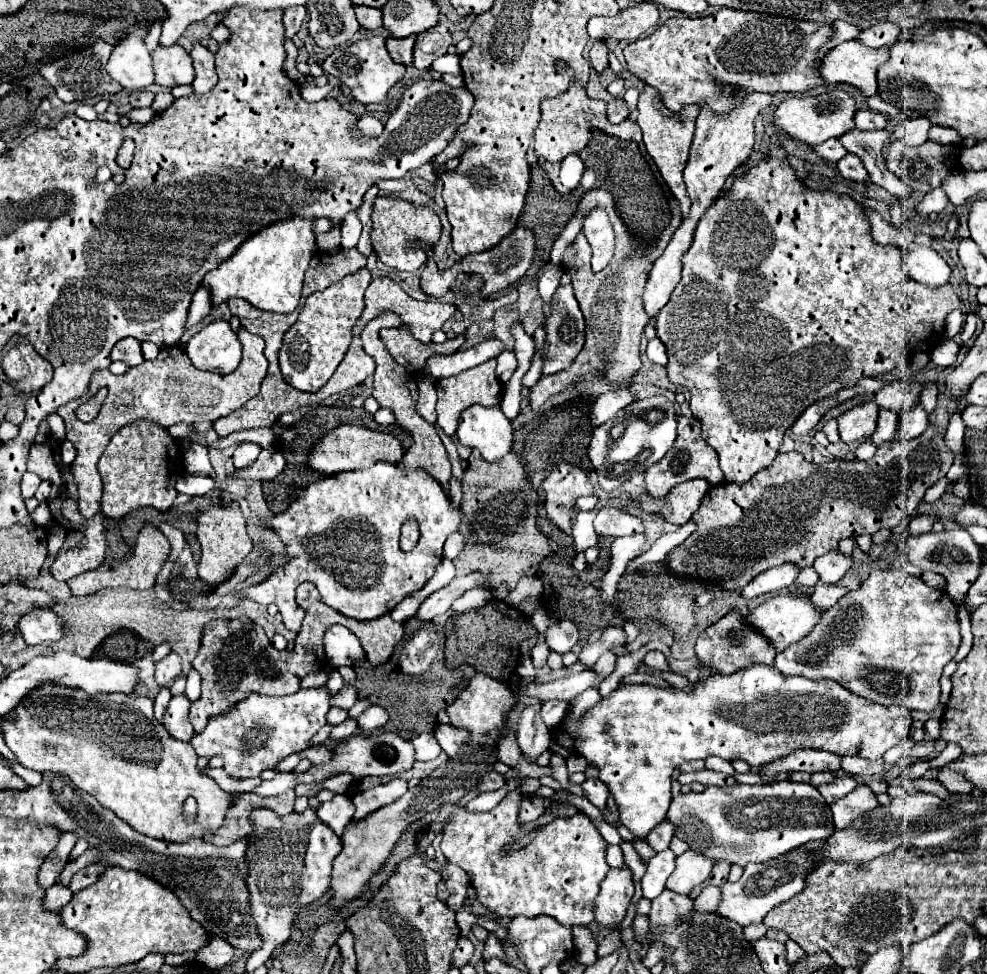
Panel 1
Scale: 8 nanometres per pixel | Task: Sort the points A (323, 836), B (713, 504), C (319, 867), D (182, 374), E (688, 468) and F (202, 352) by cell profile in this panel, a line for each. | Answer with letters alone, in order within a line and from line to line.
A C
B
D
E
F

